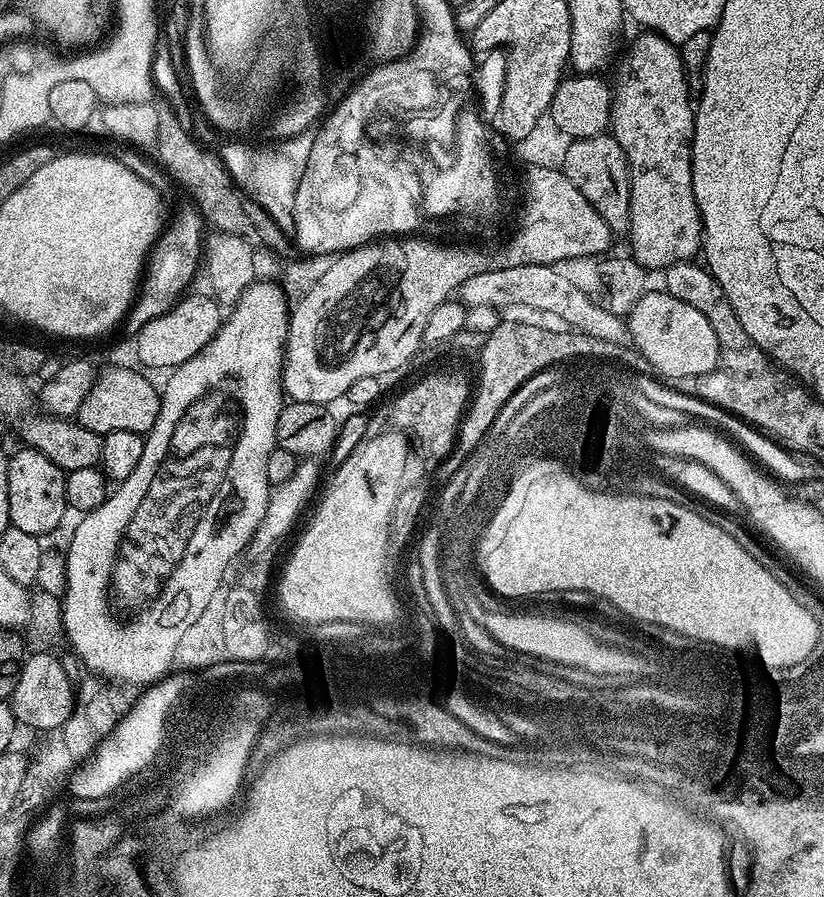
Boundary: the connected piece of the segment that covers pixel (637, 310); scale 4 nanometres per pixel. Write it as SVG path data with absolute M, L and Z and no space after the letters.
M649 290L638 298L638 302L629 310L626 317L628 332L631 336L631 347L637 348L650 362L652 372L657 377L663 378L668 382L680 382L676 380L691 381L702 374L710 374L718 366L720 361L720 347L718 346L718 334L714 334L714 326L706 322L706 314L699 310L694 310L694 306L682 302L682 298L674 298L674 294L663 290Z

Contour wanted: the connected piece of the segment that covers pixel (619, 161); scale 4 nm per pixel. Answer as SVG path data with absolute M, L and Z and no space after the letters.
M610 136L602 139L591 137L589 142L573 139L561 169L570 178L570 182L573 182L578 188L582 196L594 206L614 234L627 233L629 226L628 162L624 151L618 146L616 140Z

